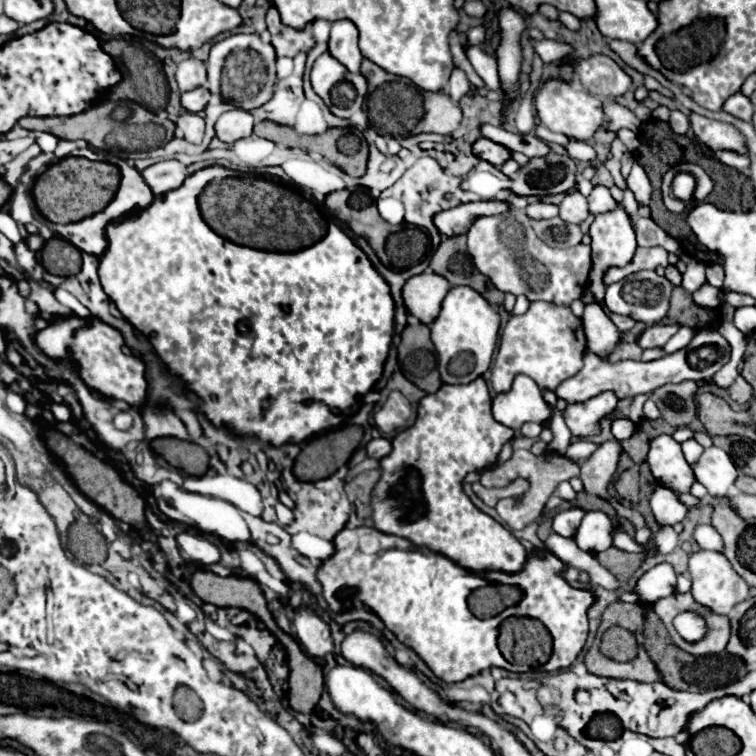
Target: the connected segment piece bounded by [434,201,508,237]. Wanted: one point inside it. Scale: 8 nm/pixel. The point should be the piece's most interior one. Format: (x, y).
(456, 221)

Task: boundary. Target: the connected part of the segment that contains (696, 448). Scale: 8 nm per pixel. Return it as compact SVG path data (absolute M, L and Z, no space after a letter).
M688 439L682 443L682 451L686 455L686 461L692 465L696 463L696 459L700 459L700 445L694 439Z

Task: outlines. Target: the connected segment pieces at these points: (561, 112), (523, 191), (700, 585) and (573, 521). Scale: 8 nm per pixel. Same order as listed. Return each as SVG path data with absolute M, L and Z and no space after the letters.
M558 77L548 79L538 87L538 91L534 95L534 103L536 103L540 123L546 125L554 133L568 135L570 139L588 141L604 121L604 109L602 109L602 101L598 97L594 97L586 91L576 91L568 81L558 79Z
M552 153L542 159L530 159L528 165L520 167L510 189L516 195L566 193L576 185L576 173L578 167L574 159Z
M696 551L690 555L690 579L692 579L692 595L698 603L710 607L720 615L728 615L734 605L748 599L748 583L732 569L728 559L720 551Z
M572 507L572 509L566 509L566 511L560 511L556 517L554 517L554 525L552 529L558 533L558 535L564 535L564 537L572 537L584 517L584 509L580 507Z

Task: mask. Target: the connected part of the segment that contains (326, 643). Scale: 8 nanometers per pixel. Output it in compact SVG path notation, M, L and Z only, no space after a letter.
M300 607L292 623L294 623L294 637L310 657L324 657L332 653L334 641L330 635L330 627L312 609Z

